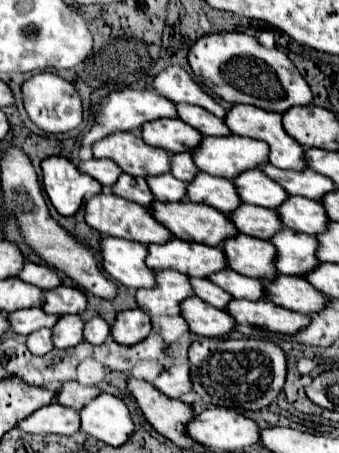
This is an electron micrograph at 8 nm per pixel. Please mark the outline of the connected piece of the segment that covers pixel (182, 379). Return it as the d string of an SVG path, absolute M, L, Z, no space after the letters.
M188 361L164 369L160 373L160 377L154 381L154 387L158 391L162 391L164 395L168 395L168 397L180 397L180 395L192 391Z

